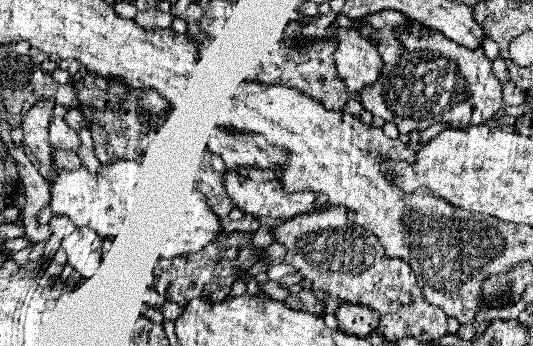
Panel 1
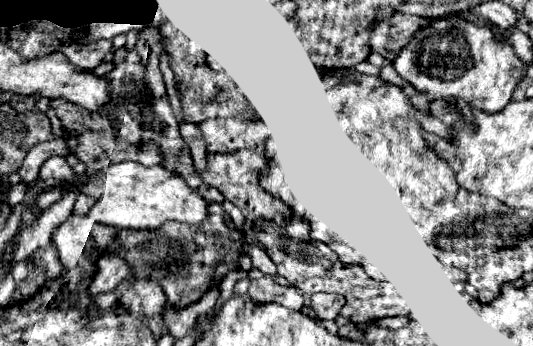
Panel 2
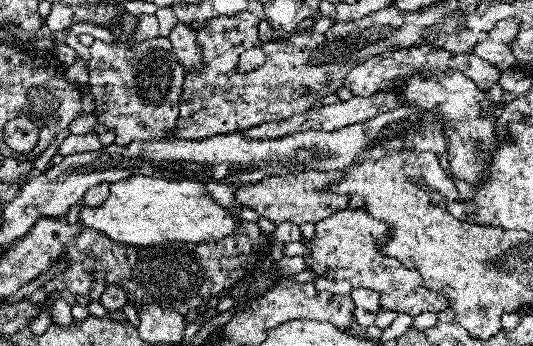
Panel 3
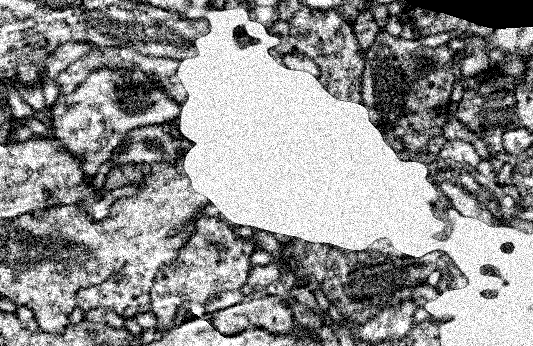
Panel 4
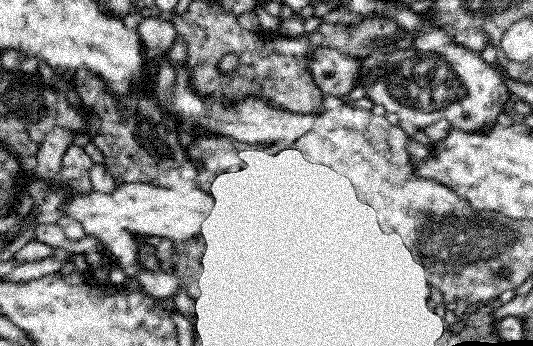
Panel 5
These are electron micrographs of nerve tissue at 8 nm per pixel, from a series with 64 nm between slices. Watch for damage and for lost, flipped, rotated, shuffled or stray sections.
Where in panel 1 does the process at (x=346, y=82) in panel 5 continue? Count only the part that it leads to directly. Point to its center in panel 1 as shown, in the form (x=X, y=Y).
(x=360, y=65)

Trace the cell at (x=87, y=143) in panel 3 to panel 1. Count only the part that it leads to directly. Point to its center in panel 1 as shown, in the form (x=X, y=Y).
(x=61, y=136)

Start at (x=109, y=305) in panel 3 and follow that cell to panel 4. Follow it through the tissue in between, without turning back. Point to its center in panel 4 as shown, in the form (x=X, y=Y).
(x=424, y=297)

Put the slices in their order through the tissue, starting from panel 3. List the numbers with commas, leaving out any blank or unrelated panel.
3, 4, 2, 5, 1

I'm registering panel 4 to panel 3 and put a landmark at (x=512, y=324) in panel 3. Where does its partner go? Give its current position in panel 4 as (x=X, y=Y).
(x=17, y=321)

